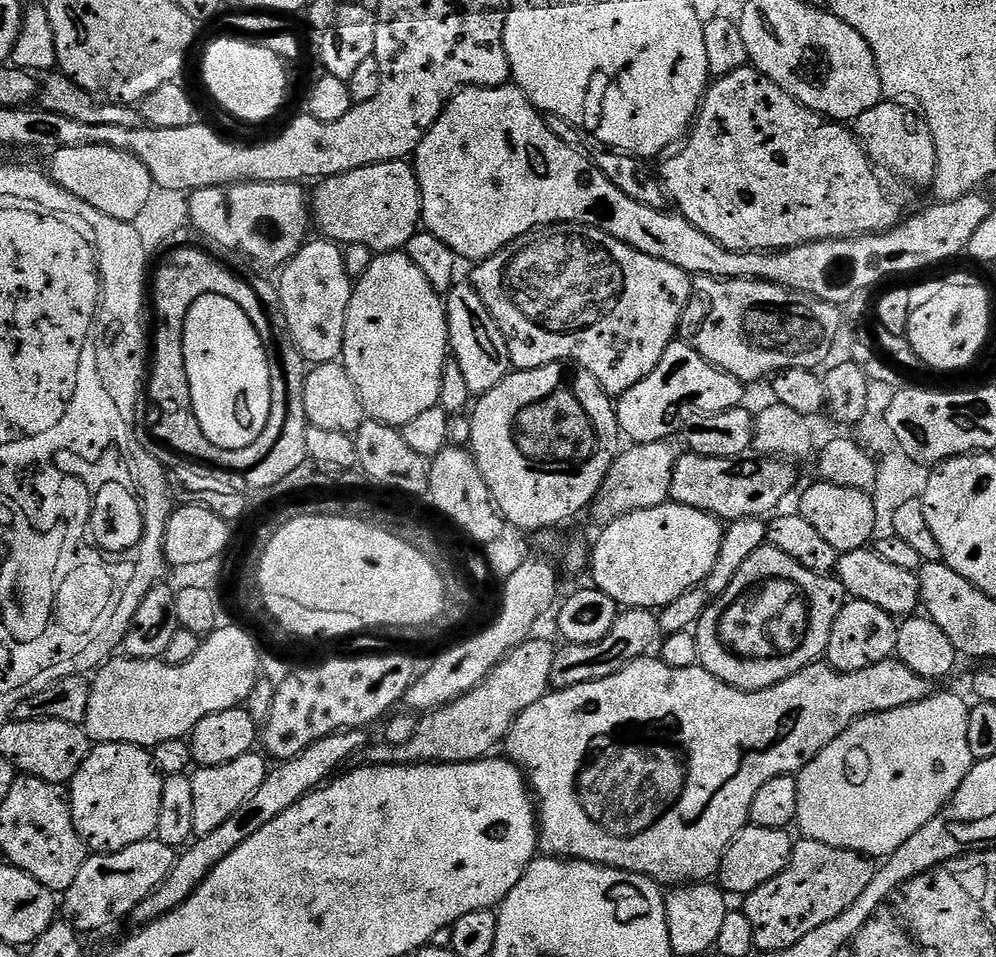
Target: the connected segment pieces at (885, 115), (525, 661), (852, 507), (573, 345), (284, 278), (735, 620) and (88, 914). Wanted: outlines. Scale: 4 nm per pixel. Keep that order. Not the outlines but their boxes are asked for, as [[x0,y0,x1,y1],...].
[[854,102,936,188],[363,638,557,765],[798,480,875,553],[470,224,693,398],[278,238,354,364],[695,546,845,692],[62,839,177,933]]

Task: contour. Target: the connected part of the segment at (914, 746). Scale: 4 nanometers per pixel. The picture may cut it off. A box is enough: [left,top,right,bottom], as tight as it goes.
[795,691,974,858]

